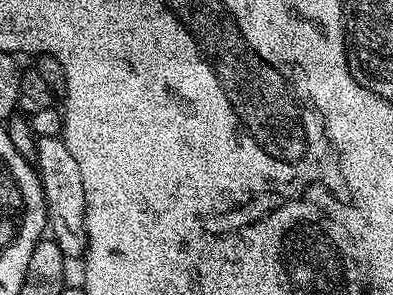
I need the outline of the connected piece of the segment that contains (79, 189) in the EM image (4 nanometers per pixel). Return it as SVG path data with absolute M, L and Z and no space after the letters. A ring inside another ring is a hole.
M36 137L37 159L35 167L41 177L41 189L45 195L47 228L51 239L63 250L67 258L85 255L85 199L83 198L83 178L79 175L79 165L67 150L64 139L55 137Z

